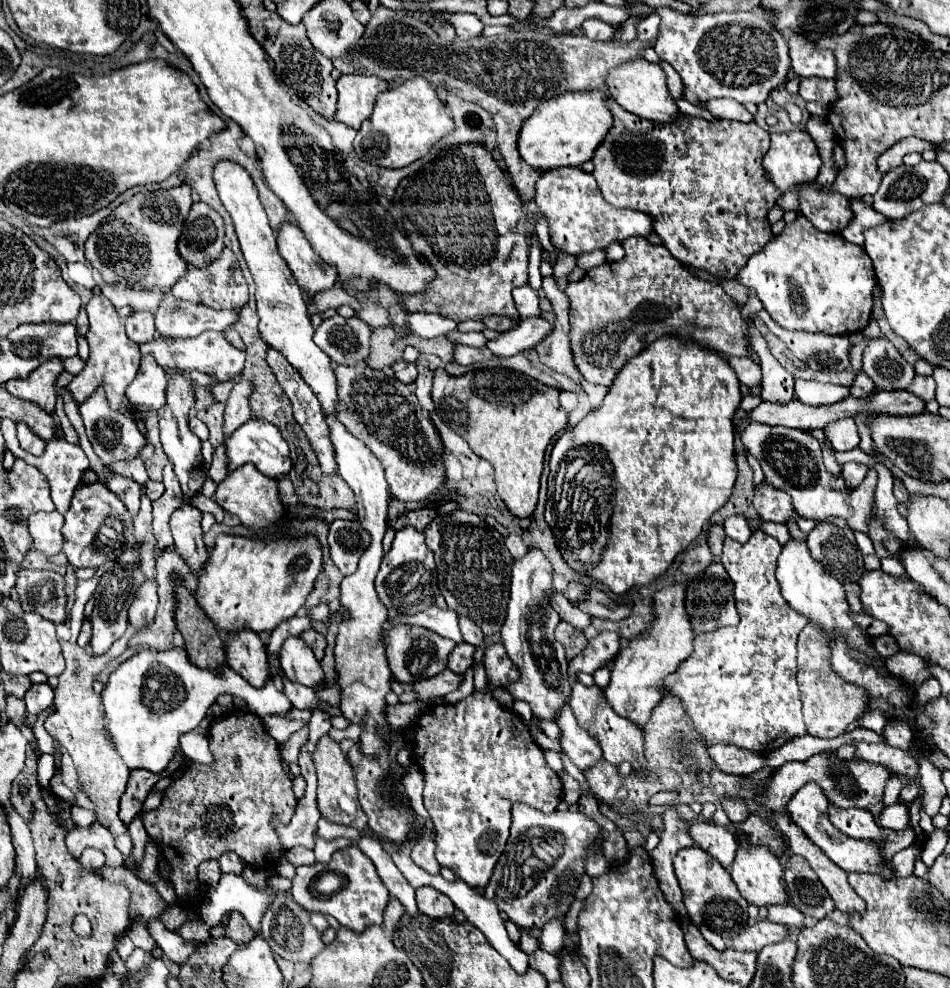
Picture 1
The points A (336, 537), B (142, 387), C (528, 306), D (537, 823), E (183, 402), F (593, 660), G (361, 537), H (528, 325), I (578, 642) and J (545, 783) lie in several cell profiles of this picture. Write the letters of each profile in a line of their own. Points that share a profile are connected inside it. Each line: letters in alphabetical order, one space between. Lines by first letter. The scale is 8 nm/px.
A G
B
C
D
E
F
H
I
J

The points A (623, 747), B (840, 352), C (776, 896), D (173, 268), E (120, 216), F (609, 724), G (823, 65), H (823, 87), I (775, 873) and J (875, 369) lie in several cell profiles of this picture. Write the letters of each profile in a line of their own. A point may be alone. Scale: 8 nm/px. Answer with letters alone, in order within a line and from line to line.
A F
B
C I
D E
G
H
J

